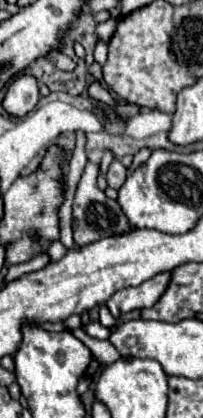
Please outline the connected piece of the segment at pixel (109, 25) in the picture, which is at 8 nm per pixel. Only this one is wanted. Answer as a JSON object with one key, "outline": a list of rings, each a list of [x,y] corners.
{"outline":[[[112,17],[112,19],[108,19],[108,21],[104,21],[104,23],[100,23],[100,25],[96,27],[96,35],[98,35],[100,39],[110,39],[112,33],[114,33],[114,29],[116,29],[116,25],[118,25],[118,21]]]}

